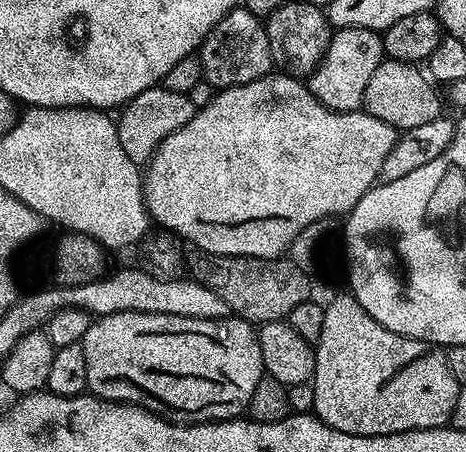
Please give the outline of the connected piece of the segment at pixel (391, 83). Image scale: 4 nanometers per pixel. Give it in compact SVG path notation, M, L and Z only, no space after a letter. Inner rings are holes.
M381 62L364 89L361 109L376 116L376 120L384 120L384 124L399 132L428 124L428 120L436 120L443 113L442 102L434 91L435 83L418 70L421 69L413 62Z

